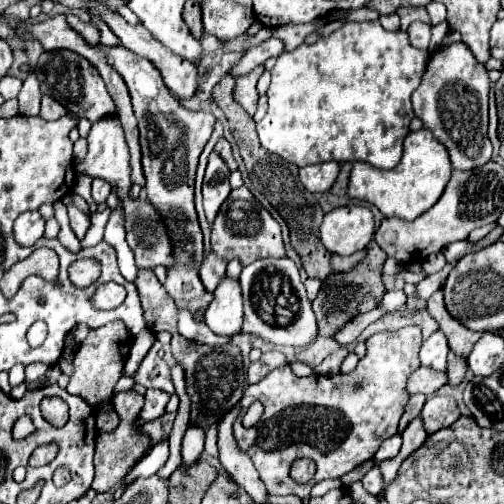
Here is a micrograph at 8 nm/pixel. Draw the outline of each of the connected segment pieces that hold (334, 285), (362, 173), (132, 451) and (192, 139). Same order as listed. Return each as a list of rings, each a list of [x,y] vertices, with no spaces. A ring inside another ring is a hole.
[[[370,241],[368,255],[356,269],[352,269],[348,273],[334,273],[326,281],[322,281],[320,293],[312,303],[316,321],[318,321],[318,335],[320,337],[334,337],[336,331],[342,325],[346,325],[358,313],[358,305],[364,299],[364,295],[372,293],[378,301],[382,299],[382,295],[384,295],[384,285],[382,285],[382,265],[384,265],[384,261],[386,261],[386,253],[374,241]]]
[[[420,129],[416,133],[408,133],[408,137],[404,139],[404,155],[394,169],[384,171],[368,163],[354,163],[348,183],[348,195],[376,205],[384,217],[414,221],[440,199],[446,183],[450,181],[450,175],[452,163],[446,147],[442,147],[428,129]]]
[[[134,389],[116,393],[112,397],[112,403],[116,403],[116,413],[120,415],[120,427],[110,433],[100,433],[96,441],[96,451],[94,451],[94,467],[96,467],[96,477],[92,481],[92,489],[102,493],[110,491],[119,481],[134,467],[134,463],[144,455],[148,447],[148,437],[144,437],[141,427],[136,425],[136,417],[142,411],[144,397],[138,395]],[[120,433],[120,435],[118,435]]]
[[[98,45],[100,49],[104,49],[108,63],[122,75],[124,83],[128,85],[130,97],[132,97],[132,105],[134,105],[134,115],[138,119],[138,129],[140,129],[140,147],[142,147],[142,169],[144,169],[144,177],[146,177],[146,191],[148,191],[148,199],[152,201],[152,205],[160,211],[160,215],[164,217],[164,223],[170,231],[172,237],[172,247],[174,247],[174,267],[168,269],[168,277],[164,283],[164,289],[168,291],[168,295],[176,301],[176,305],[180,309],[188,309],[190,313],[196,311],[206,311],[206,307],[212,301],[212,293],[208,293],[198,277],[198,267],[204,259],[204,249],[202,249],[202,231],[198,225],[198,215],[194,209],[194,175],[196,175],[196,165],[198,165],[198,157],[206,145],[206,141],[212,135],[214,129],[214,121],[216,117],[210,113],[196,113],[190,111],[186,107],[182,107],[182,103],[170,93],[170,89],[166,89],[160,71],[146,59],[138,57],[136,53],[130,53],[124,47],[104,47]]]

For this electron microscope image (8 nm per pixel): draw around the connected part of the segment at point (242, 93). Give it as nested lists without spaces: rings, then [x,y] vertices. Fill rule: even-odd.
[[[258,65],[252,69],[252,73],[238,77],[236,79],[236,89],[234,89],[234,99],[246,109],[248,115],[256,113],[256,103],[258,103],[258,91],[256,91],[256,81],[264,73],[264,65]]]

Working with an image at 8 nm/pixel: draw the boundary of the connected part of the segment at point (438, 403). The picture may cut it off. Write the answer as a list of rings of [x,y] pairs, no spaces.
[[[430,397],[422,409],[422,419],[428,435],[452,425],[460,417],[458,405],[452,397]]]

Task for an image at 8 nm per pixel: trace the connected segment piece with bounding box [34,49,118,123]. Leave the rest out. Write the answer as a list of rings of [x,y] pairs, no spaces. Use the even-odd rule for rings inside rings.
[[[44,51],[38,59],[38,65],[34,67],[38,79],[40,79],[40,89],[44,95],[54,97],[58,103],[62,103],[72,115],[78,119],[88,119],[90,123],[102,119],[102,117],[112,117],[118,115],[118,109],[112,101],[112,97],[106,91],[106,85],[102,77],[98,75],[96,67],[80,57],[74,51]]]

